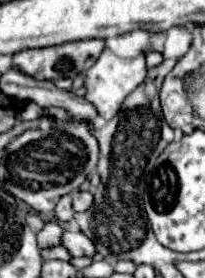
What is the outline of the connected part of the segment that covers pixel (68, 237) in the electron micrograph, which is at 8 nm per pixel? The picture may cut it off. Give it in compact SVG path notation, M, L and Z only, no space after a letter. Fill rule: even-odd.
M64 231L62 233L62 247L66 247L72 257L82 257L82 255L92 257L96 253L94 243L80 231L76 231L76 233Z

